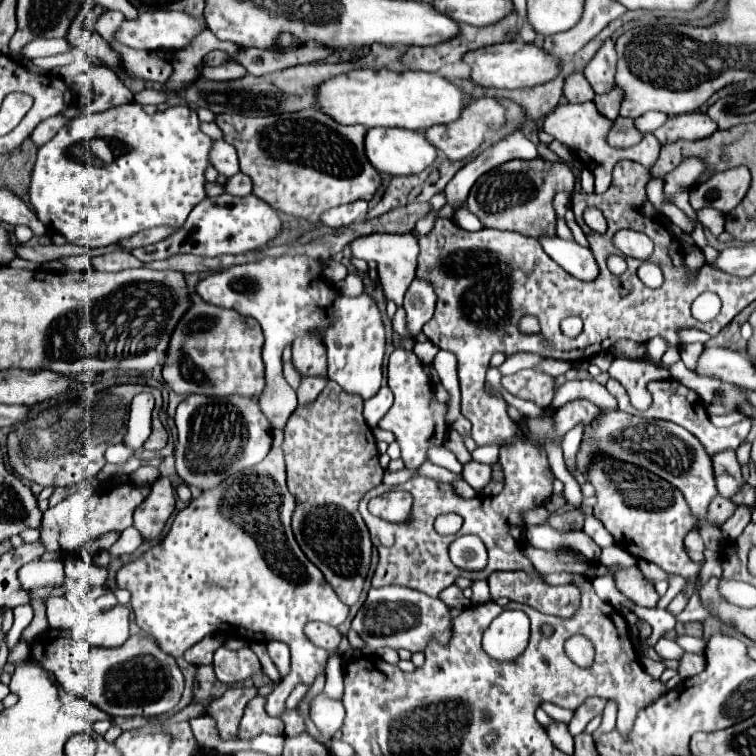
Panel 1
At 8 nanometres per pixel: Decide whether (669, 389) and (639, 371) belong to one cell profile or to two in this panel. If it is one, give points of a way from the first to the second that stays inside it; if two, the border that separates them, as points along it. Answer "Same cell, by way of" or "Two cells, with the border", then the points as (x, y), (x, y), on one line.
Two cells, with the border (648, 409), (651, 407), (651, 403), (653, 403), (653, 397), (649, 393), (648, 384), (651, 381), (662, 381), (671, 378)

